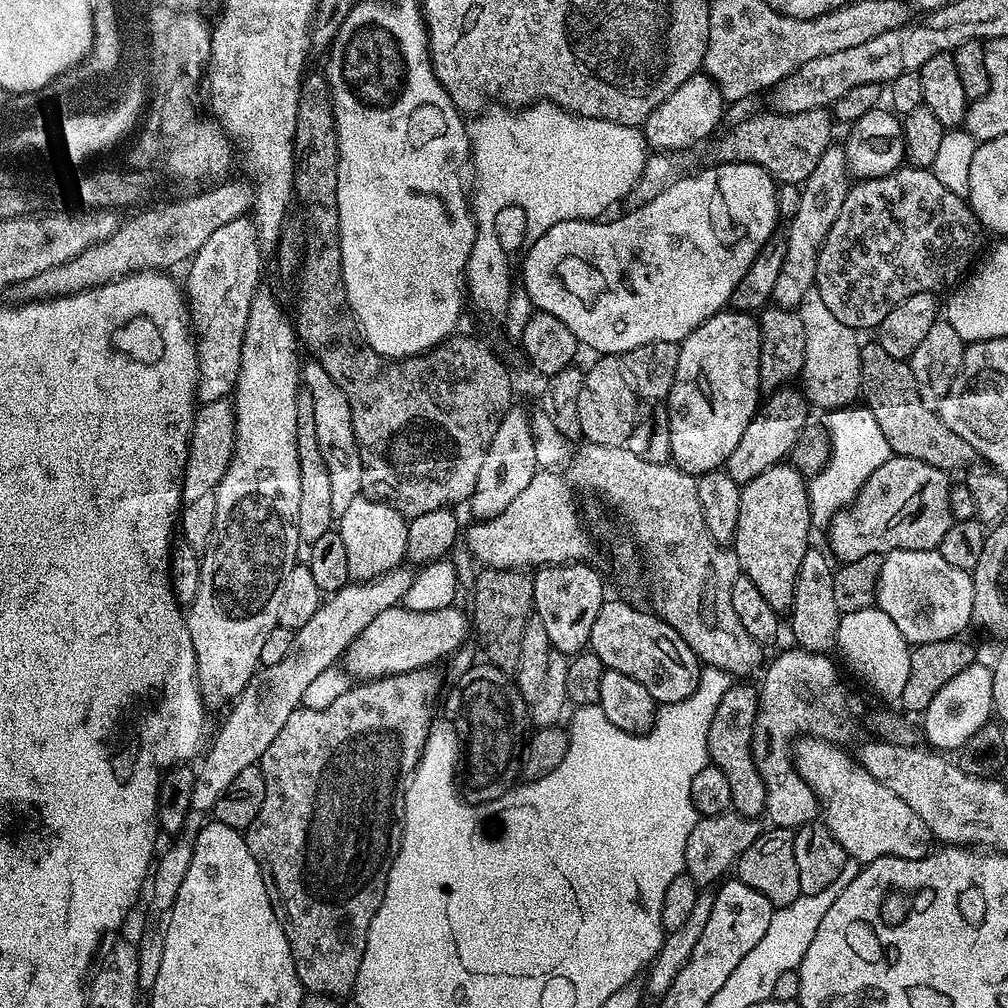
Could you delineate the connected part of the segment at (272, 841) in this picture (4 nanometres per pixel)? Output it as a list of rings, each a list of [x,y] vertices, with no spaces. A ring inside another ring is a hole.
[[[419,668],[413,672],[403,672],[397,676],[383,676],[381,680],[357,683],[355,686],[349,687],[348,691],[342,693],[338,698],[334,698],[334,702],[330,702],[322,710],[298,707],[290,714],[290,718],[283,723],[282,730],[278,731],[278,734],[274,737],[274,742],[271,742],[259,760],[258,767],[266,782],[266,798],[262,798],[262,810],[258,810],[258,818],[254,818],[254,822],[250,822],[250,826],[244,832],[244,840],[248,843],[250,854],[254,854],[254,862],[258,862],[260,866],[260,873],[266,882],[266,894],[270,898],[270,906],[286,934],[286,942],[290,942],[296,974],[300,979],[301,989],[305,993],[317,996],[335,996],[337,998],[353,995],[358,978],[358,966],[362,962],[362,954],[366,950],[368,927],[372,921],[372,915],[376,913],[382,902],[392,859],[396,857],[396,852],[402,842],[404,790],[412,772],[418,766],[420,756],[424,753],[424,744],[427,742],[429,731],[433,727],[432,712],[428,707],[431,706],[432,699],[435,698],[436,691],[440,688],[439,684],[440,676],[436,673],[436,670]],[[332,744],[334,744],[334,750],[336,750],[336,744],[344,746],[342,750],[350,750],[352,758],[348,758],[344,762],[344,766],[340,766],[340,776],[336,776],[336,788],[320,788],[320,796],[318,796],[318,784],[330,782],[330,780],[322,780],[322,778],[330,778],[322,770],[326,768],[326,764],[332,764],[330,762]]]

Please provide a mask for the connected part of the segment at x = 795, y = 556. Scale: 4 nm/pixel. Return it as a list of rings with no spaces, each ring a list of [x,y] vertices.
[[[791,463],[770,466],[770,470],[758,474],[758,478],[741,487],[738,502],[738,530],[734,541],[736,560],[740,564],[742,575],[750,578],[754,586],[758,586],[762,598],[770,602],[770,606],[777,614],[787,613],[792,607],[798,566],[802,564],[802,558],[808,553],[810,547],[808,531],[813,531],[813,528],[805,477]]]

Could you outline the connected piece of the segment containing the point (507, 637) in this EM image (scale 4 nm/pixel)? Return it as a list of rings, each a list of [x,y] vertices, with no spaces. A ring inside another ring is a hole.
[[[484,568],[472,588],[472,612],[470,624],[474,636],[480,639],[484,652],[493,665],[515,669],[518,662],[518,646],[522,642],[522,630],[526,630],[532,606],[532,576],[527,571]]]

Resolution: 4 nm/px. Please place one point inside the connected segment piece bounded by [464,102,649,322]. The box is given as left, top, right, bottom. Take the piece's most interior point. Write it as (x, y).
(581, 168)

